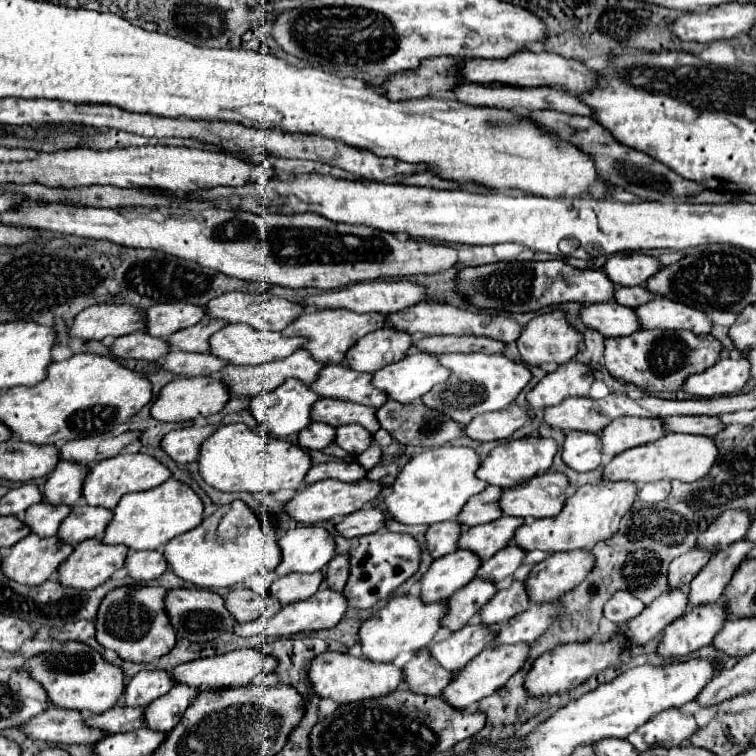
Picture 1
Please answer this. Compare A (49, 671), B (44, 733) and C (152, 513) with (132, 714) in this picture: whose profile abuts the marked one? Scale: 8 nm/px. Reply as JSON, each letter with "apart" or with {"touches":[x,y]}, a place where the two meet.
{"A":{"touches":[103,711]},"B":{"touches":[93,728]},"C":"apart"}

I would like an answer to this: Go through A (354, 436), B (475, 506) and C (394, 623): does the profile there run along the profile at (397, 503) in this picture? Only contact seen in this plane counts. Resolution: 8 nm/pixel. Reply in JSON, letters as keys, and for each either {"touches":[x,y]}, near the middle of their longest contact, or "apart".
{"A":"apart","B":{"touches":[469,500]},"C":"apart"}

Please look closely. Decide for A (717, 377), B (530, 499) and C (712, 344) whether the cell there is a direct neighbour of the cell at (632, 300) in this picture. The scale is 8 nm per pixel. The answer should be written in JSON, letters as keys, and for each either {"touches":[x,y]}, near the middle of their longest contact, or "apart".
{"A":"apart","B":"apart","C":"apart"}

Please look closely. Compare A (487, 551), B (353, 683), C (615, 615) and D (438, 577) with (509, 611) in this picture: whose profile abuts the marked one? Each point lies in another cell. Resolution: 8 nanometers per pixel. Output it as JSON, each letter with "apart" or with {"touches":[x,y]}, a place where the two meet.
{"A":"apart","B":"apart","C":"apart","D":"apart"}

